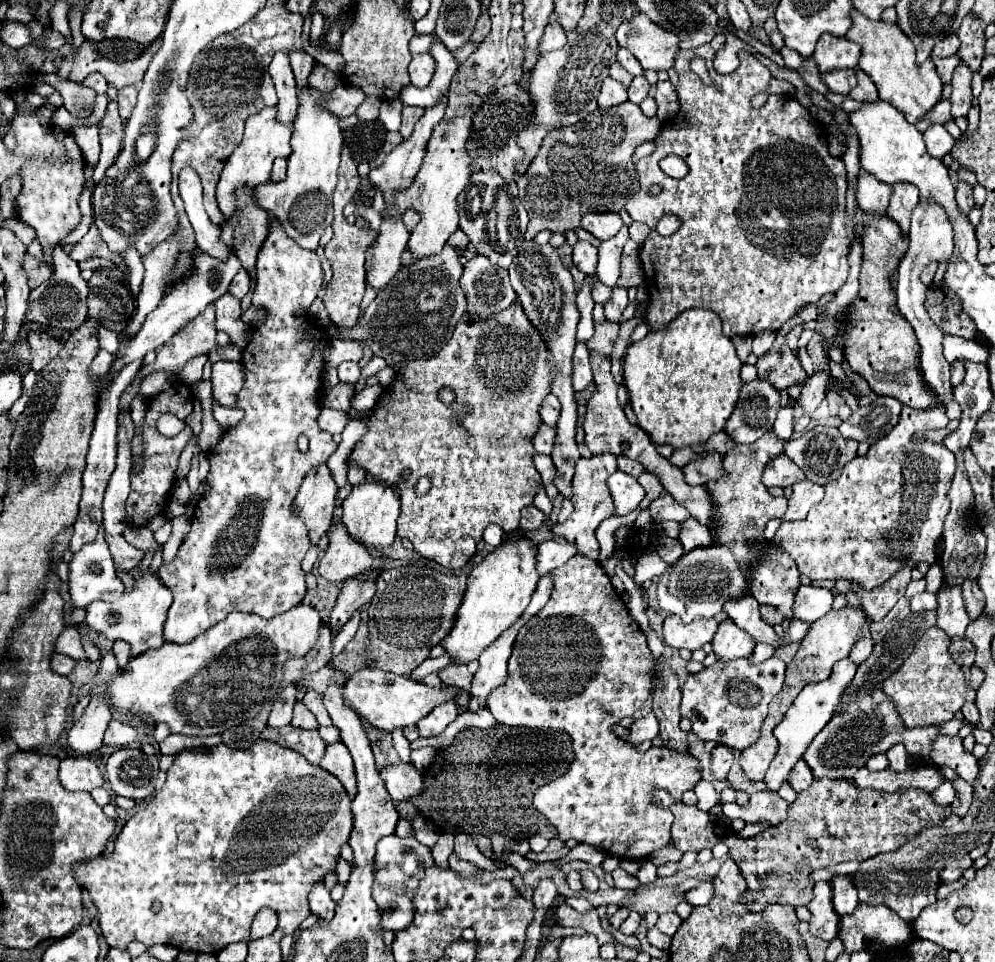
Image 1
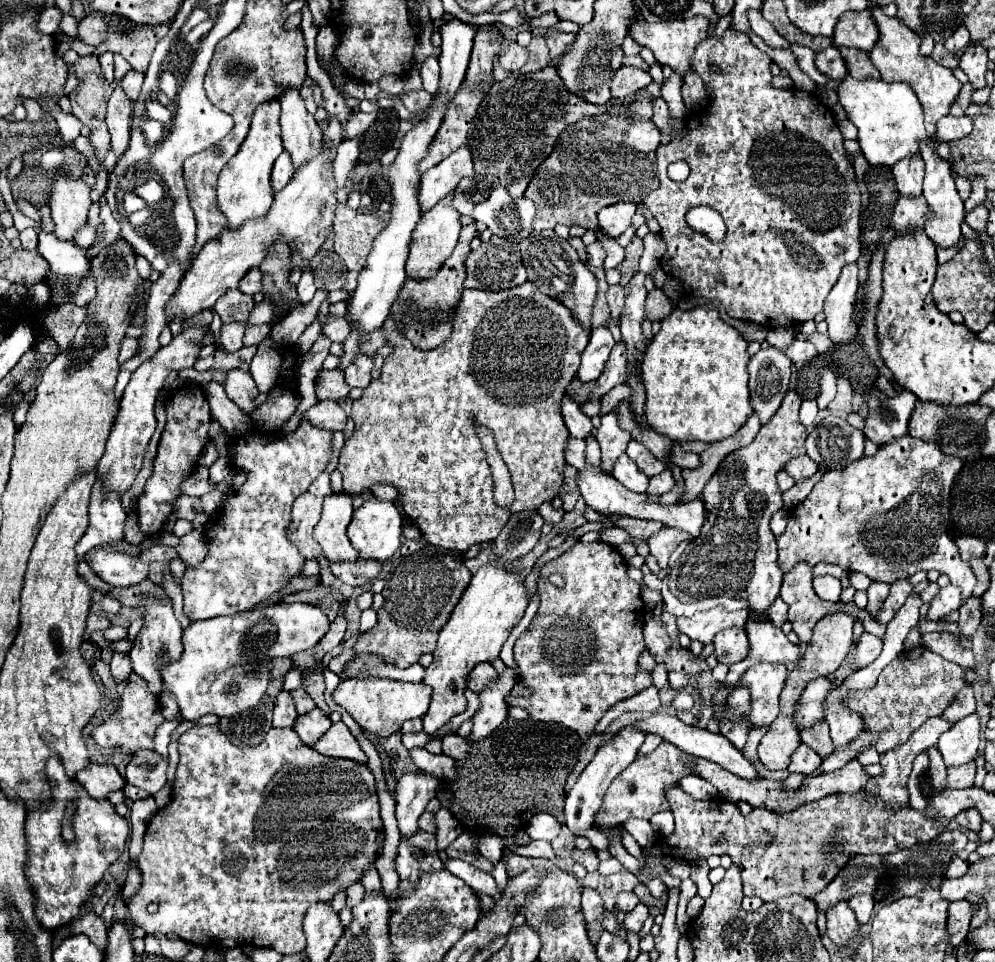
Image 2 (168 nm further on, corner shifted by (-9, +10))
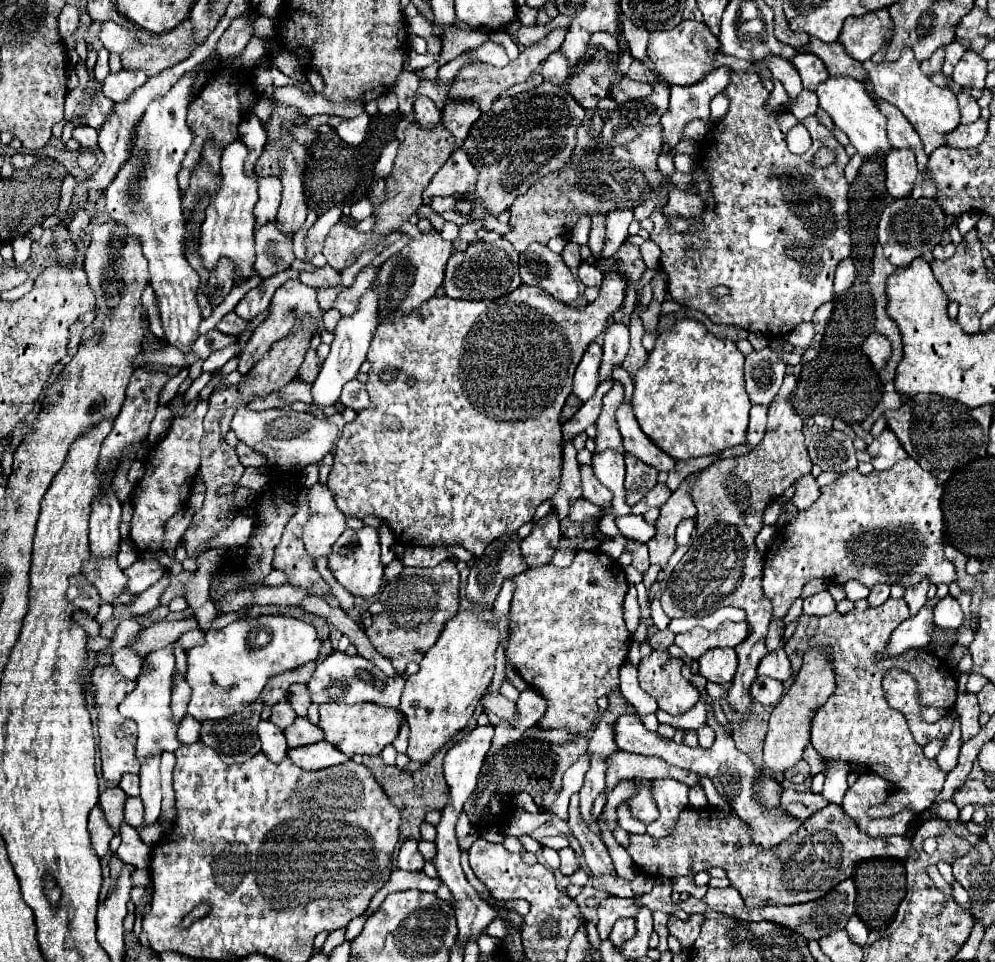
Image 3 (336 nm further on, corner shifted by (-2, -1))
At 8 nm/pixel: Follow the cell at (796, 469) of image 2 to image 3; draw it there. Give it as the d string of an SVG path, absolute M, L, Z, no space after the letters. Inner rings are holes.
M809 473L809 475L805 475L805 477L801 477L797 481L797 491L795 491L795 495L793 495L791 501L803 511L803 509L811 507L817 501L819 495L821 495L821 487L817 485L815 477Z

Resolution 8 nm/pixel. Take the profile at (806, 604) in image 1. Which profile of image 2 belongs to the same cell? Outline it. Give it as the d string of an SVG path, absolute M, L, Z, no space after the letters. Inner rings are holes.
M820 576L820 578L814 578L814 590L822 600L838 602L842 586L840 586L840 580L834 576Z

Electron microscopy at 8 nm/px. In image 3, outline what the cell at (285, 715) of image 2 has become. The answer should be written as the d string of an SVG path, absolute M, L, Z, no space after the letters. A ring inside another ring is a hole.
M265 719L259 723L259 739L261 739L263 755L269 761L281 763L287 757L285 735L283 735L283 731L279 727L273 727L273 723L269 723Z

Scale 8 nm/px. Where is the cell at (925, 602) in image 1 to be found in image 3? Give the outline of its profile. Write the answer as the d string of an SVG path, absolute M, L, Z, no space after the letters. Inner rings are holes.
M951 595L943 597L937 605L935 605L935 625L941 629L957 629L963 625L963 611L959 607L959 601Z

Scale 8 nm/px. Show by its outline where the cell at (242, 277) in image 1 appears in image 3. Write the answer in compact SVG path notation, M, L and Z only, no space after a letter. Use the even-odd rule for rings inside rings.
M285 269L285 271L281 271L281 273L273 275L273 277L263 279L263 283L261 283L259 287L251 289L251 291L239 301L239 305L235 307L235 313L237 313L241 319L245 319L245 321L259 317L259 315L269 307L271 297L273 297L273 293L281 287L281 283L285 283L285 281L289 281L289 279L297 279L297 277L299 277L297 271Z

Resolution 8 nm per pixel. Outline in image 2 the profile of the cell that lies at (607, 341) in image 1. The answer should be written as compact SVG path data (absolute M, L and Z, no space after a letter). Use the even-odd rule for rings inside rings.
M624 340L616 342L602 376L596 380L596 386L592 390L592 398L602 398L606 392L610 392L616 384L624 384L626 382L626 344Z

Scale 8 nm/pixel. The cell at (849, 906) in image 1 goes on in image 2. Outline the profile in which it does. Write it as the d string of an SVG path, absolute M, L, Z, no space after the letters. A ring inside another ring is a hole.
M852 896L848 904L850 904L850 908L854 910L856 920L858 920L860 924L870 922L872 910L874 910L874 898L872 898L872 896Z

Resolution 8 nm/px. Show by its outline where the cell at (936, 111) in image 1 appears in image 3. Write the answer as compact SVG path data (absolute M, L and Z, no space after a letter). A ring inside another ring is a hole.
M959 93L957 95L959 99L959 109L961 109L961 123L973 123L979 119L979 105L977 105L977 99L967 95L967 93Z

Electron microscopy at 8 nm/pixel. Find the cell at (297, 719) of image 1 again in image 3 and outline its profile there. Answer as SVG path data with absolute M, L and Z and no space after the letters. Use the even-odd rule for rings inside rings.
M285 699L285 701L277 703L277 705L273 705L269 721L271 721L271 723L275 723L277 727L281 727L281 731L283 731L285 727L289 727L289 725L293 723L293 719L295 719L295 717L297 717L297 715L293 713L293 709L289 707L289 701Z

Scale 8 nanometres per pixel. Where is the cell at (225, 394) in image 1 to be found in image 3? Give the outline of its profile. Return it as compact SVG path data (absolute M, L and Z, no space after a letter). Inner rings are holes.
M247 405L235 413L231 429L235 431L241 443L265 455L271 467L279 467L287 473L301 473L307 465L321 461L331 451L331 445L337 441L339 433L337 427L327 419L321 421L313 415L297 413L293 409L271 409L271 413L259 413L259 411L249 411Z

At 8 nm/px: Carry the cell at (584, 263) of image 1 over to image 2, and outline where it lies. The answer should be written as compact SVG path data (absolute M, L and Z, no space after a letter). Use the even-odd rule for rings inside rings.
M596 240L594 244L590 244L590 246L586 246L586 254L588 254L588 264L590 264L590 266L600 268L600 266L604 264L606 252L604 252L604 248L598 244L598 240Z

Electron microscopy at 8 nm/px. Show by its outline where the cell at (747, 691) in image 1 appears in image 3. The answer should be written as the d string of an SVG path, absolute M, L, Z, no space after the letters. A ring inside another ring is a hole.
M757 677L753 681L753 685L751 685L751 695L761 705L775 705L775 703L779 703L779 699L783 697L783 693L785 693L785 687L777 679Z

